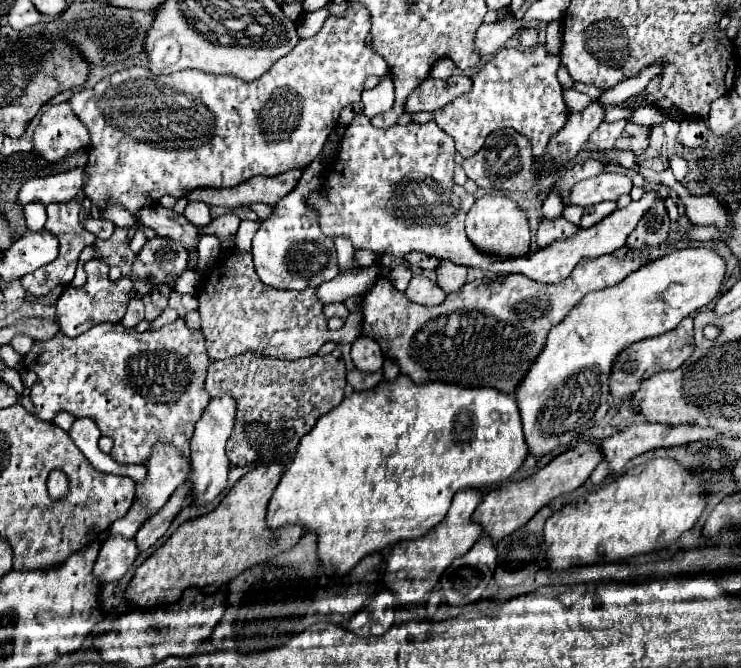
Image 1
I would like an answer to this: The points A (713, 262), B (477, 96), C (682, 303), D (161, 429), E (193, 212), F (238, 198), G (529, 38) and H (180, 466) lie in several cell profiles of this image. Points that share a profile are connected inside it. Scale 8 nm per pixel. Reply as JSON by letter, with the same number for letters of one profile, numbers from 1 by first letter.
{"A":1,"B":2,"C":1,"D":3,"E":4,"F":5,"G":6,"H":7}

